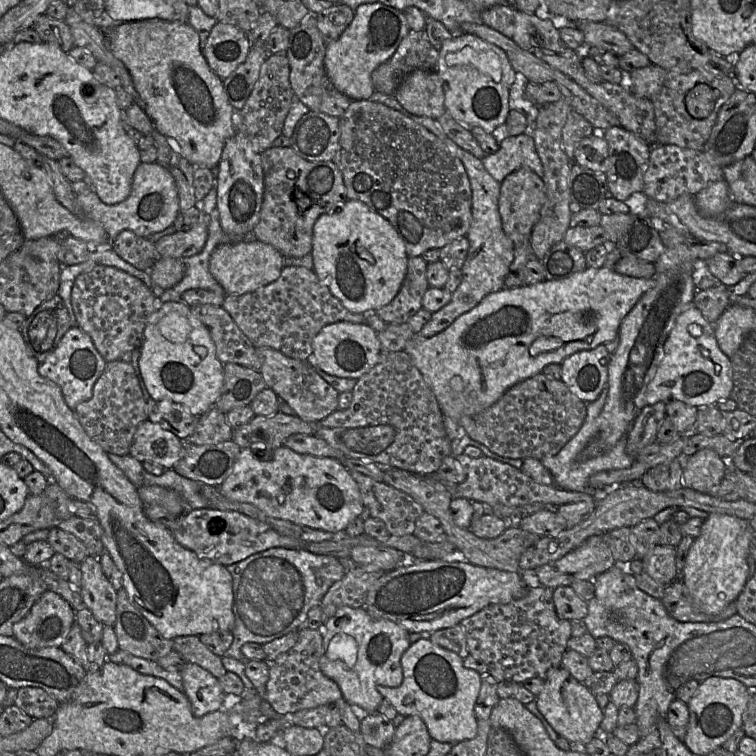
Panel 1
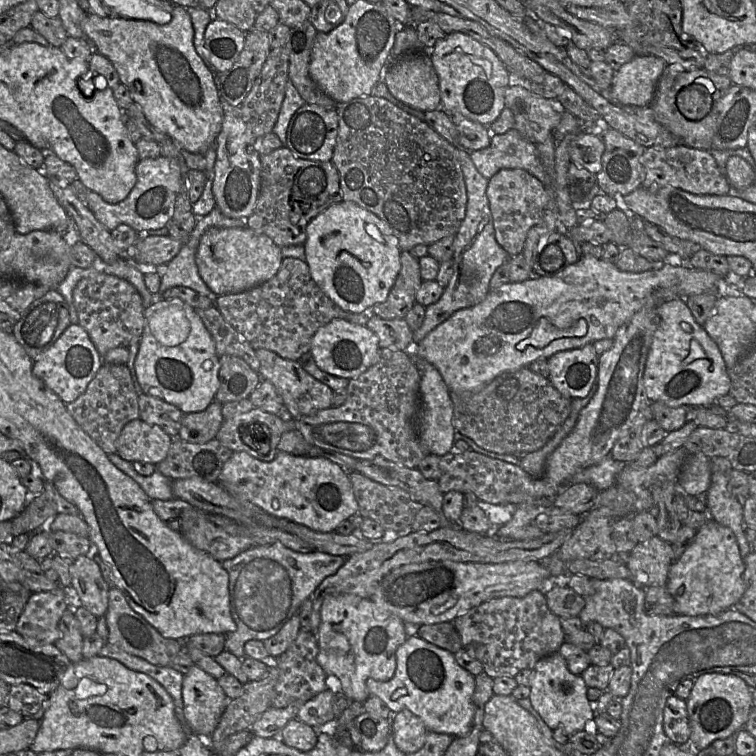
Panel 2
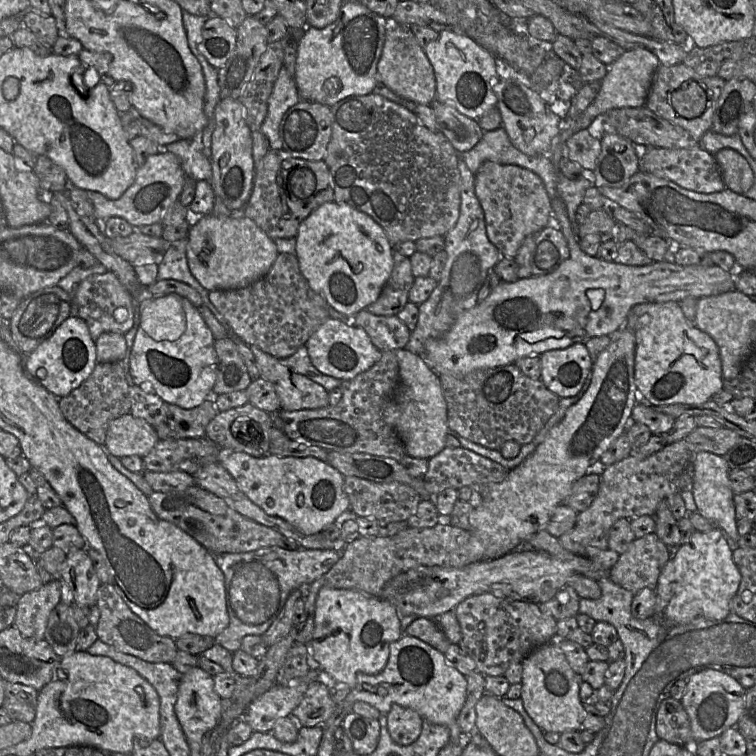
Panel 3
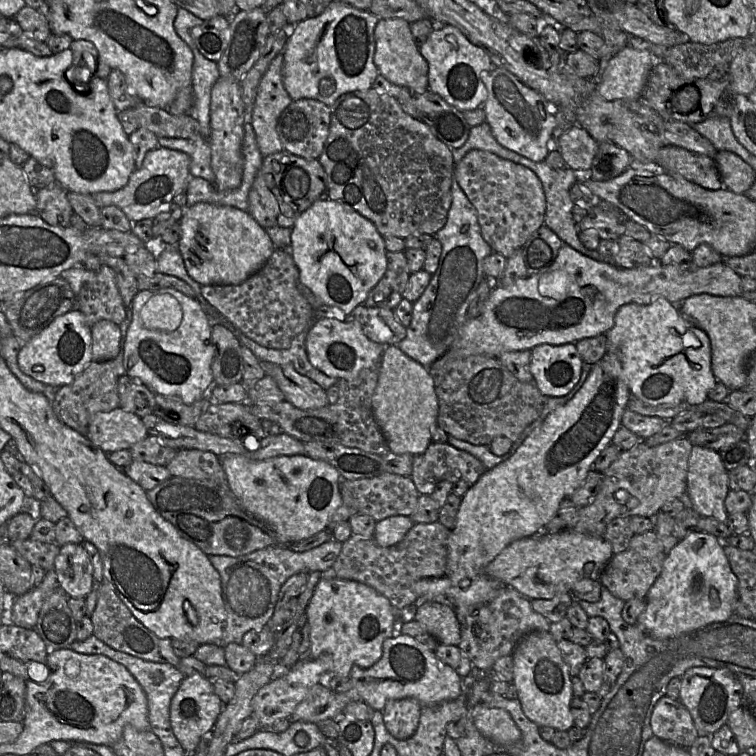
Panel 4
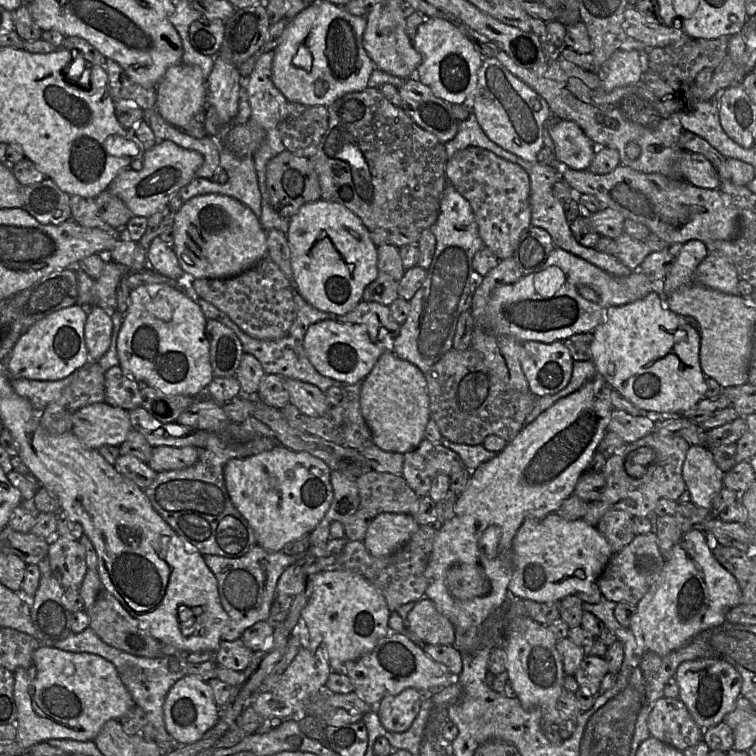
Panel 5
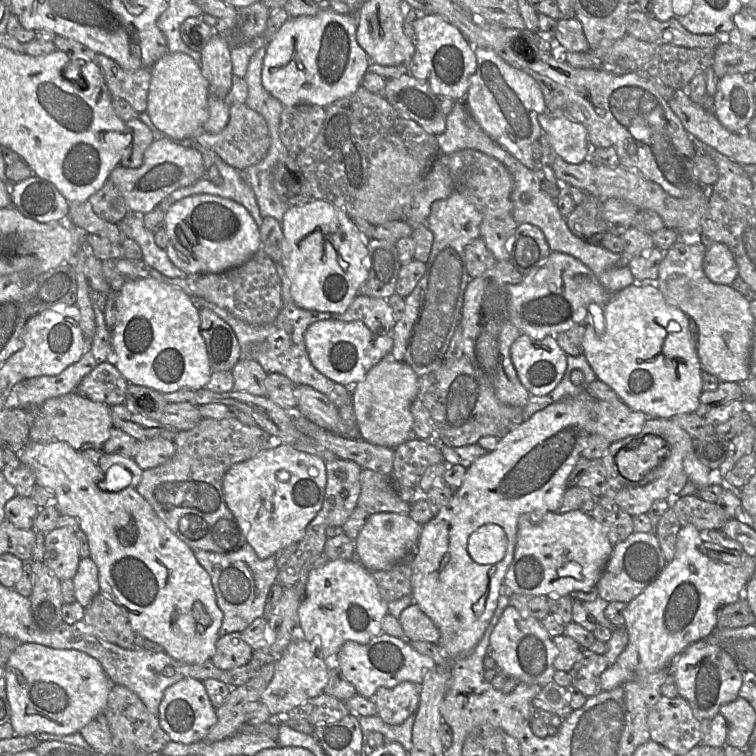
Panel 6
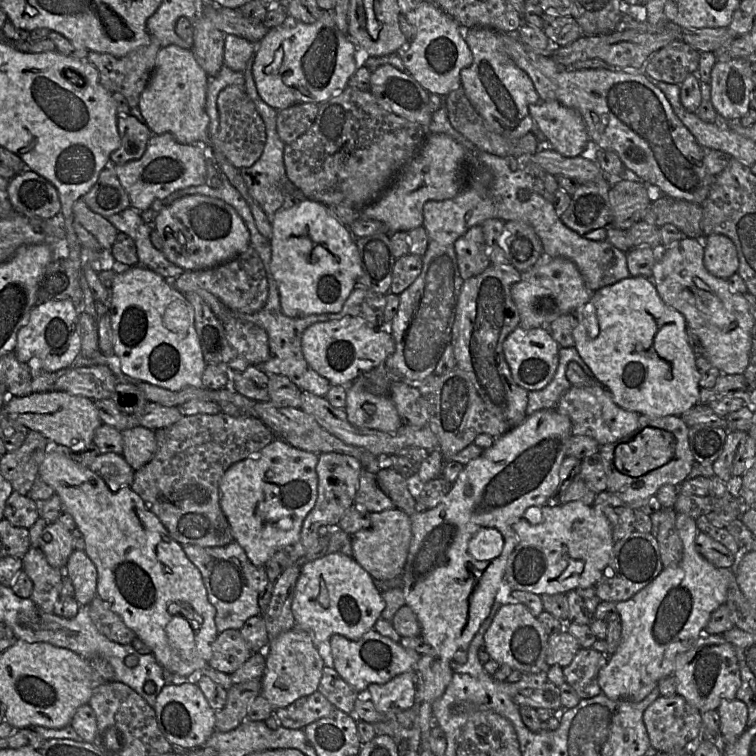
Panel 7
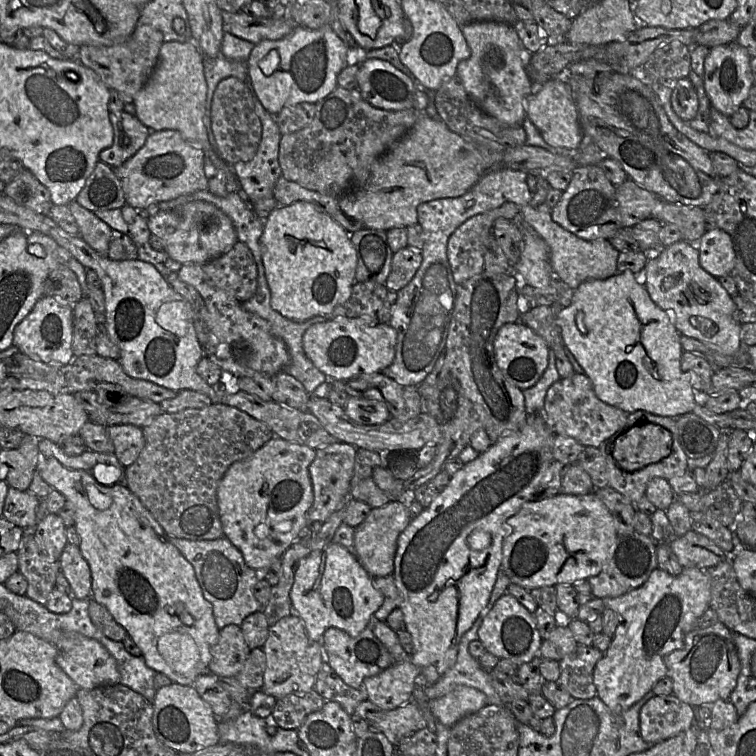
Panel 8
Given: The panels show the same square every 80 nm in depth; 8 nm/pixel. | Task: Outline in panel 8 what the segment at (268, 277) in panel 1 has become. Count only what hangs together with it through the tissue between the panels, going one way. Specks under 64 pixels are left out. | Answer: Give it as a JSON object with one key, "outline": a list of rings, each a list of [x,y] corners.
{"outline":[[[205,201],[187,203],[177,211],[160,211],[146,220],[151,233],[163,241],[164,251],[180,264],[203,265],[228,251],[238,241],[231,219]]]}

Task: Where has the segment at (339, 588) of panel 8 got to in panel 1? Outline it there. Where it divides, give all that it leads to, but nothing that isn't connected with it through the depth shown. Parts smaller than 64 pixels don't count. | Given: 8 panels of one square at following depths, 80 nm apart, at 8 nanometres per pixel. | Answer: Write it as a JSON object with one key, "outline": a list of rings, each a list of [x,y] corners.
{"outline":[[[338,607],[322,628],[322,673],[340,688],[344,699],[369,713],[378,713],[384,697],[377,686],[398,687],[403,681],[401,656],[411,645],[405,628],[387,619],[372,617],[364,607]]]}

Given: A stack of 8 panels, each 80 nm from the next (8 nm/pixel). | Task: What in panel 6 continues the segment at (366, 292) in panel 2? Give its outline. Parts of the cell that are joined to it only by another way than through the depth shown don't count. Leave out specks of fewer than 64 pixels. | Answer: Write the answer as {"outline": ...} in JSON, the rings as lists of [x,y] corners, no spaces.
{"outline":[[[315,200],[303,205],[289,207],[285,212],[283,219],[281,221],[281,228],[283,231],[283,257],[282,266],[286,276],[290,280],[290,294],[295,302],[296,306],[319,312],[330,312],[330,313],[343,313],[346,311],[348,306],[351,304],[353,299],[359,294],[360,285],[367,279],[368,269],[367,269],[367,240],[370,239],[366,237],[355,225],[353,219],[343,210],[334,206],[331,203],[322,200]]]}

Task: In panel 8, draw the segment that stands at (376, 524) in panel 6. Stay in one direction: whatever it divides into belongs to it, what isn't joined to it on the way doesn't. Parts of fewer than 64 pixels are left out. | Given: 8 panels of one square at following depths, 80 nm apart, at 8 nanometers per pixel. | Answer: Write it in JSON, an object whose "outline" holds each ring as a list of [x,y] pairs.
{"outline":[[[407,491],[407,502],[389,501],[379,508],[372,508],[365,520],[355,528],[354,547],[356,558],[365,571],[374,577],[392,575],[399,535],[411,520],[409,502],[414,501],[413,492]]]}

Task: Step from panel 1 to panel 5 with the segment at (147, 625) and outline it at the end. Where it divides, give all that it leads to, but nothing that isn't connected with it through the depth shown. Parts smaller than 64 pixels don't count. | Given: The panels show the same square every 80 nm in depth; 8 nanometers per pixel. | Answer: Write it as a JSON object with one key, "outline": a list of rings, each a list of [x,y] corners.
{"outline":[[[101,589],[94,604],[86,610],[89,618],[89,628],[106,644],[134,656],[157,658],[163,654],[160,651],[160,641],[145,631],[108,591]]]}

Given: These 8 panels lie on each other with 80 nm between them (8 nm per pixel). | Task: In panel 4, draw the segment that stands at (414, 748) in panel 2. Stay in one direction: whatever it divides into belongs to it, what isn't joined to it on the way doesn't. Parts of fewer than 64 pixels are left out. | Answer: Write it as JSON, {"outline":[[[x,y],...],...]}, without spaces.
{"outline":[[[414,698],[388,700],[381,711],[385,728],[398,740],[406,740],[416,732],[421,704]]]}

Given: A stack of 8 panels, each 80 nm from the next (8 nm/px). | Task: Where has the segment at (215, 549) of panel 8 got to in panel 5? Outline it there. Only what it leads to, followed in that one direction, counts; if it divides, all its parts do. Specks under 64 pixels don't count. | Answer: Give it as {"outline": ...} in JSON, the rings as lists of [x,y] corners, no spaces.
{"outline":[[[259,545],[253,546],[245,555],[238,558],[219,555],[203,556],[205,563],[217,579],[220,602],[229,617],[221,634],[223,641],[237,640],[247,628],[259,621],[268,620],[279,577],[300,556],[287,555],[282,551],[267,551]]]}

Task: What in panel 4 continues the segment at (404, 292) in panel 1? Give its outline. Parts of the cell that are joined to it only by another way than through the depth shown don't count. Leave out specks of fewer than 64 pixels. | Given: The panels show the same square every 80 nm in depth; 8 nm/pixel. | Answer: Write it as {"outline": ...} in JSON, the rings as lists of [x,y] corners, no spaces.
{"outline":[[[387,251],[387,268],[363,305],[393,310],[403,299],[410,272],[404,252]]]}

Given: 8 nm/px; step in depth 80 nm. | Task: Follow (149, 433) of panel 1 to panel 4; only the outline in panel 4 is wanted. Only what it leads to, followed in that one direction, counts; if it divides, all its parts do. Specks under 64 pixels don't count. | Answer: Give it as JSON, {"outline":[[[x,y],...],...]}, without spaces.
{"outline":[[[116,408],[96,413],[90,420],[86,437],[105,453],[111,453],[129,450],[148,434],[139,416]]]}

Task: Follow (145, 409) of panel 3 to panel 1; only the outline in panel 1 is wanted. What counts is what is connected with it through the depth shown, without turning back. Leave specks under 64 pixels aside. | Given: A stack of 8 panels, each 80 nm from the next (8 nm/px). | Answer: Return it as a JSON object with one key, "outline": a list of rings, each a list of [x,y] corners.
{"outline":[[[147,399],[148,420],[158,423],[164,429],[172,432],[181,440],[190,436],[197,424],[197,418],[193,416],[184,406],[170,400]]]}

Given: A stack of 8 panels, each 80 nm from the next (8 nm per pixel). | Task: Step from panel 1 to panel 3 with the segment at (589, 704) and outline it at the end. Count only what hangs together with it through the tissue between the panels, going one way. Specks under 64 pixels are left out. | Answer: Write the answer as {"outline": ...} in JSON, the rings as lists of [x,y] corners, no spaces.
{"outline":[[[555,641],[534,649],[522,661],[521,697],[523,707],[535,724],[544,732],[575,732],[582,728],[583,702],[580,699],[580,678],[568,664]]]}

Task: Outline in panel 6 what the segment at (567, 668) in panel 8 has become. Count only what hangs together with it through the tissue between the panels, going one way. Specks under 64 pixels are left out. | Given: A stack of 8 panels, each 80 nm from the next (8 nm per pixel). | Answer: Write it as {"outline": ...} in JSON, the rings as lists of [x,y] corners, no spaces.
{"outline":[[[582,649],[579,658],[568,672],[571,685],[579,689],[586,697],[599,694],[602,691],[600,676],[608,666],[604,654]]]}

